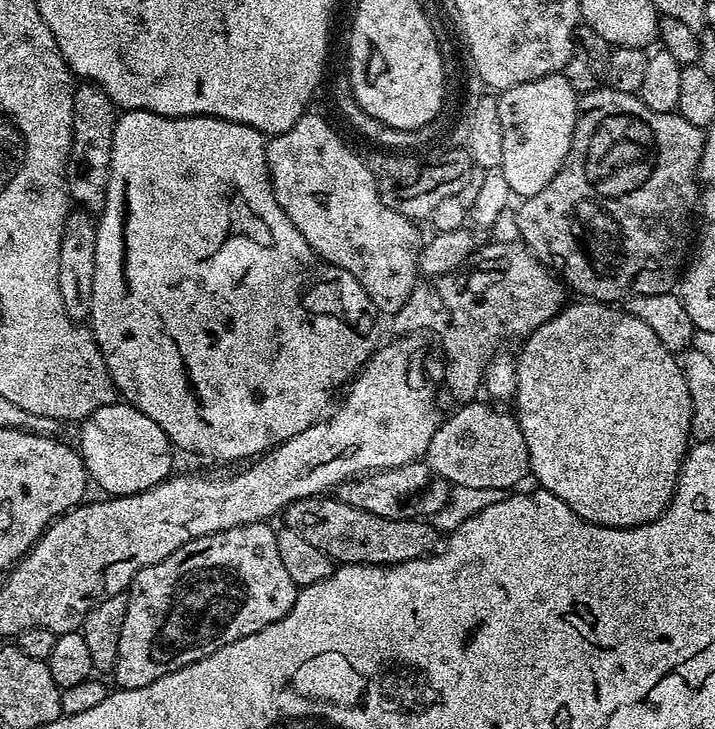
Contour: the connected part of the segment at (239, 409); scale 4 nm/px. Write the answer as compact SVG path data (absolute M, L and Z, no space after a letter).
M144 108L124 110L117 115L114 126L110 170L104 211L99 213L96 226L90 327L102 350L102 358L106 358L117 393L146 414L146 418L158 422L179 451L181 448L212 460L248 462L294 438L294 434L302 434L302 430L325 415L324 407L331 402L336 388L343 389L372 355L372 335L376 332L378 313L359 282L346 274L346 270L320 259L294 222L286 218L286 210L278 206L268 173L264 133L216 116L159 116Z

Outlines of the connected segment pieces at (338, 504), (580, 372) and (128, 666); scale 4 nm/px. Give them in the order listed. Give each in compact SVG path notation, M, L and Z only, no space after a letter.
M325 494L298 498L282 513L283 527L294 530L317 550L322 550L337 565L341 564L401 564L427 556L437 547L436 532L431 523L419 520L391 520L378 518L358 506L346 506L335 495Z
M580 302L560 309L553 320L534 330L531 336L523 341L520 356L516 360L516 394L514 397L514 415L519 421L521 432L525 436L529 451L531 475L543 491L554 494L574 510L574 514L592 524L601 524L607 528L637 528L649 524L659 518L672 501L672 495L678 482L680 464L690 447L691 432L691 398L687 390L686 378L681 361L670 351L646 326L646 322L638 322L629 312L620 306L609 306L599 302Z
M268 522L243 524L230 530L206 534L186 542L162 562L138 570L126 589L128 605L122 638L118 638L118 658L114 669L116 684L121 688L141 688L158 682L182 666L190 666L226 646L278 622L294 606L297 586L282 566L278 555L277 529Z

